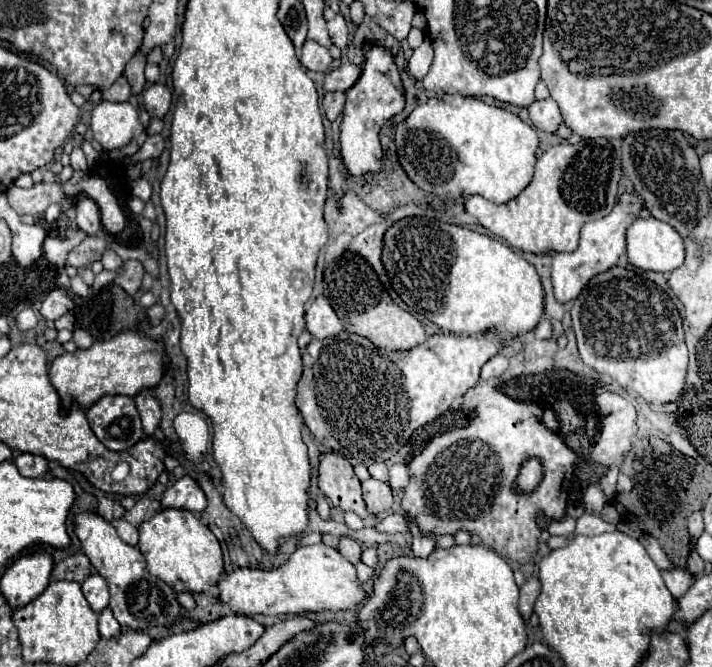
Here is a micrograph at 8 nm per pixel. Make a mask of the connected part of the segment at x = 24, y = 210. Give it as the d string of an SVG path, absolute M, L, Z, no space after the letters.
M56 182L34 184L30 190L12 188L12 190L8 190L8 202L20 216L22 214L32 214L34 218L44 214L44 210L52 202L58 202L62 206L62 212L66 212L72 204L72 200L64 194L62 186L56 184Z

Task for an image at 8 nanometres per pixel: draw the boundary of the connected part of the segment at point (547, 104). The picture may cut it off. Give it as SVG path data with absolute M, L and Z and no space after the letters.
M546 98L546 100L530 104L528 106L528 114L530 114L532 124L538 130L544 130L544 132L552 132L554 134L558 130L558 126L562 124L562 112L560 112L558 104L552 98Z

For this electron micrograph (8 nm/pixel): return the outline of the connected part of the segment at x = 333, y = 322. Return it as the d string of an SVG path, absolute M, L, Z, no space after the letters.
M318 296L306 310L306 330L316 340L332 338L344 330L340 318L336 316L336 312L332 310L332 306L324 296Z

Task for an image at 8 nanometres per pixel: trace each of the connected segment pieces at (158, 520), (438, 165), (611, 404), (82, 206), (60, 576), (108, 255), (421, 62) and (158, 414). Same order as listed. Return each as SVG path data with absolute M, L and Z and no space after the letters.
M166 508L142 522L138 548L148 562L150 574L162 578L174 592L206 592L224 572L220 542L210 528L188 510Z
M460 94L430 98L396 126L402 168L414 184L442 198L480 194L494 204L516 198L534 176L538 146L534 126L522 122L510 110Z
M618 394L596 396L598 418L600 418L600 440L592 448L588 460L610 466L620 464L622 456L632 448L636 438L636 410L632 402Z
M78 196L76 198L76 224L80 230L84 230L88 236L94 236L102 230L102 222L100 222L100 214L98 214L98 206L94 206L94 200L86 198L86 196Z
M76 552L68 558L64 558L62 562L58 562L52 570L52 576L56 580L74 580L74 582L84 582L86 576L92 572L90 560L86 554Z
M108 248L102 254L102 264L104 264L106 270L118 270L122 266L122 260L120 260L120 256L112 248Z
M426 38L422 42L422 46L418 46L418 50L414 50L412 58L408 60L408 72L416 78L416 80L422 80L430 66L432 66L432 60L434 60L434 50L432 50L432 42Z
M142 390L136 398L134 398L136 406L138 406L138 412L140 412L140 418L142 418L142 426L144 426L144 432L146 436L154 434L154 430L158 428L160 420L162 420L162 410L160 410L160 404L158 400L152 396L150 390Z

